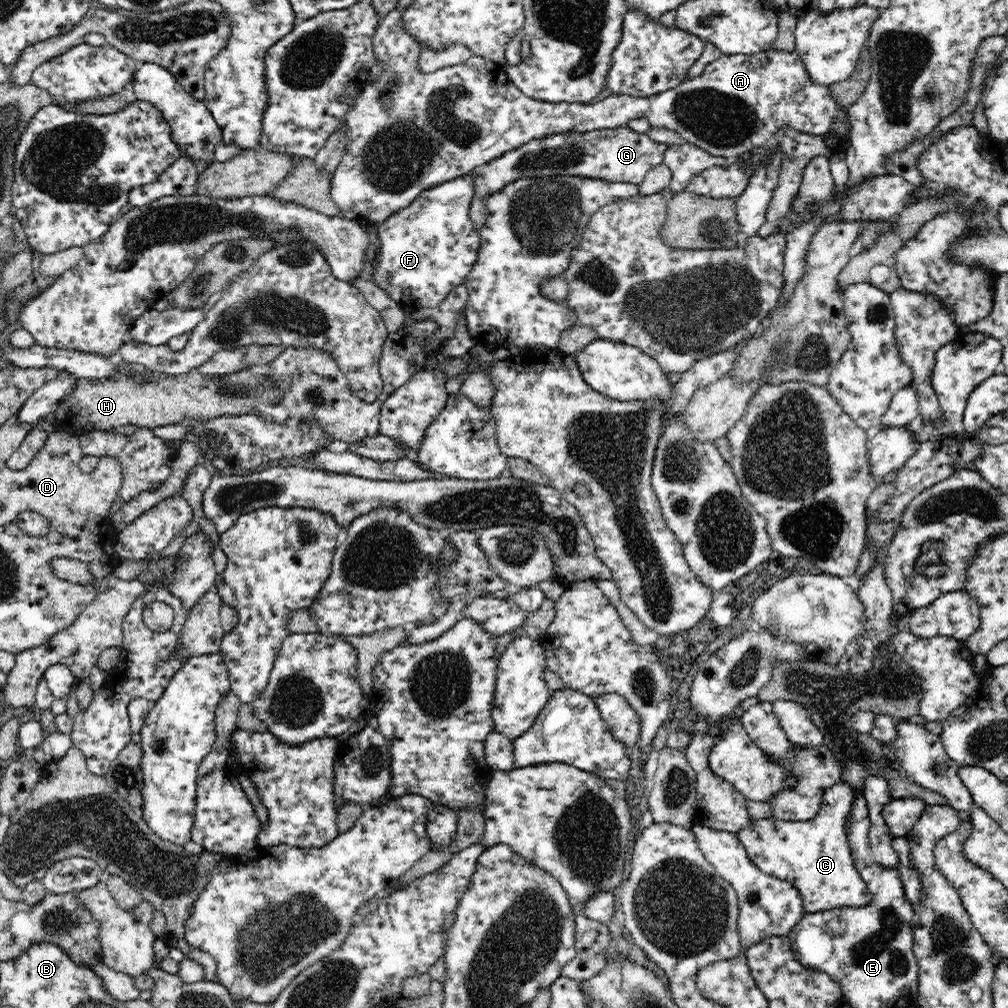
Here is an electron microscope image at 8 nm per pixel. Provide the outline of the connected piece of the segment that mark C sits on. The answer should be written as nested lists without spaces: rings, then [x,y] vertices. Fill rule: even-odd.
[[[838,782],[824,792],[822,808],[814,818],[802,822],[792,820],[776,820],[770,818],[754,819],[750,826],[738,832],[738,839],[746,849],[752,862],[764,874],[788,881],[800,893],[804,911],[818,913],[832,908],[862,908],[872,902],[866,883],[862,880],[858,869],[854,866],[851,848],[848,845],[848,829],[846,821],[852,812],[855,789],[847,782]]]

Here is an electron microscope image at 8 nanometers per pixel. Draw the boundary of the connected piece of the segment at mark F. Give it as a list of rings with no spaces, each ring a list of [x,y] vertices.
[[[476,171],[458,176],[435,187],[429,187],[418,194],[412,204],[394,214],[390,214],[378,226],[380,246],[373,265],[373,284],[386,292],[396,302],[396,306],[406,312],[438,306],[452,289],[464,284],[465,276],[476,262],[481,238],[469,217],[469,208],[475,196],[473,180]]]

